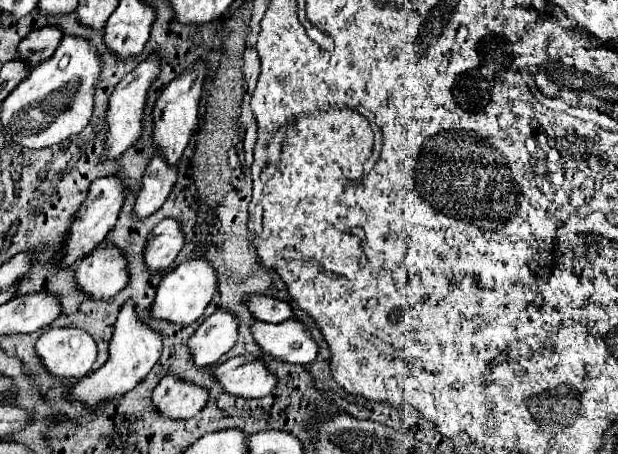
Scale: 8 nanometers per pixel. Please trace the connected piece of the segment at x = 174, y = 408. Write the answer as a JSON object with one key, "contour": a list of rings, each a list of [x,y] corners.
{"contour":[[[168,373],[156,385],[152,401],[156,409],[170,419],[188,419],[194,417],[208,401],[210,391],[196,383],[182,379],[180,375]]]}

